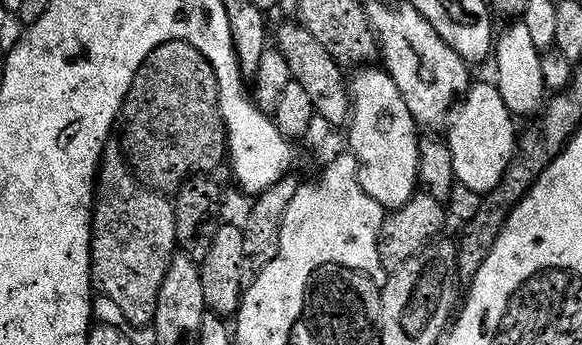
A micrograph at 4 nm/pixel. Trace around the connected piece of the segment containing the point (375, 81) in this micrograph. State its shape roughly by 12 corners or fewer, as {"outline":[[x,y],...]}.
{"outline":[[371,66],[349,84],[350,151],[384,210],[417,195],[420,125]]}

